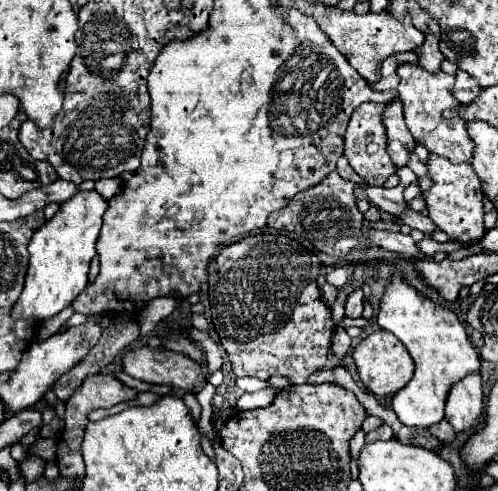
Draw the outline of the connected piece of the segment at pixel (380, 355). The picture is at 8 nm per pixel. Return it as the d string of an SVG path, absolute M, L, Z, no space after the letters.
M384 329L370 333L356 345L354 363L356 363L356 371L358 371L364 387L368 391L372 391L374 395L392 395L392 393L400 391L414 375L414 361L410 357L410 353L394 335L390 335Z

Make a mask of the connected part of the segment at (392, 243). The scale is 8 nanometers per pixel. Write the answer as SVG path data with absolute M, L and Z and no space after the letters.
M372 229L370 231L370 241L386 251L394 251L400 253L408 259L416 257L420 253L418 243L414 243L414 239L410 235L402 235L402 233L392 233L392 231L380 231L380 229Z

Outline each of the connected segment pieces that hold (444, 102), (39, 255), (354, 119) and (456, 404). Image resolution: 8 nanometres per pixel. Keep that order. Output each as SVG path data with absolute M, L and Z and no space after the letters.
M406 63L398 65L396 73L400 77L398 97L404 103L404 117L406 117L406 125L410 129L412 137L420 145L424 145L430 153L446 157L452 163L470 163L474 143L470 141L470 137L466 133L466 123L458 117L446 119L442 115L444 109L454 109L460 105L456 101L456 97L448 91L454 83L454 75L448 75L442 69L436 73L430 73L430 71L422 69L420 65L406 65Z
M78 191L78 195L72 195L66 203L60 203L60 209L56 211L56 215L52 219L48 219L30 239L28 251L30 251L30 265L28 265L28 273L26 273L26 285L24 291L18 299L18 303L12 309L12 317L14 319L48 319L54 317L56 313L60 313L64 307L68 307L78 293L88 285L88 269L90 269L90 261L96 255L94 243L100 235L100 227L102 227L102 215L106 213L108 201L96 191Z
M362 103L350 117L346 135L344 135L344 155L350 161L350 167L366 179L370 185L384 185L384 181L396 171L390 155L386 153L386 131L382 123L382 111L386 109L384 103Z
M470 373L450 387L450 395L446 399L446 419L456 433L470 429L480 419L482 409L480 373Z

